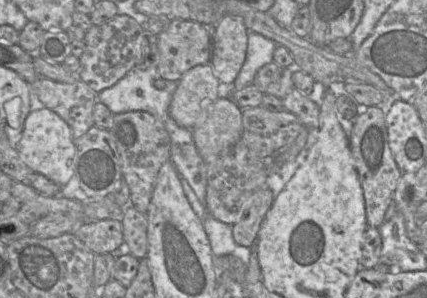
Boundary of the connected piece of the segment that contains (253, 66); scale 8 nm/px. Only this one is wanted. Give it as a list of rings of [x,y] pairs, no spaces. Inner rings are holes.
[[[248,31],[245,61],[232,86],[242,89],[253,84],[257,71],[264,65],[273,62],[273,53],[277,44],[258,33]]]

